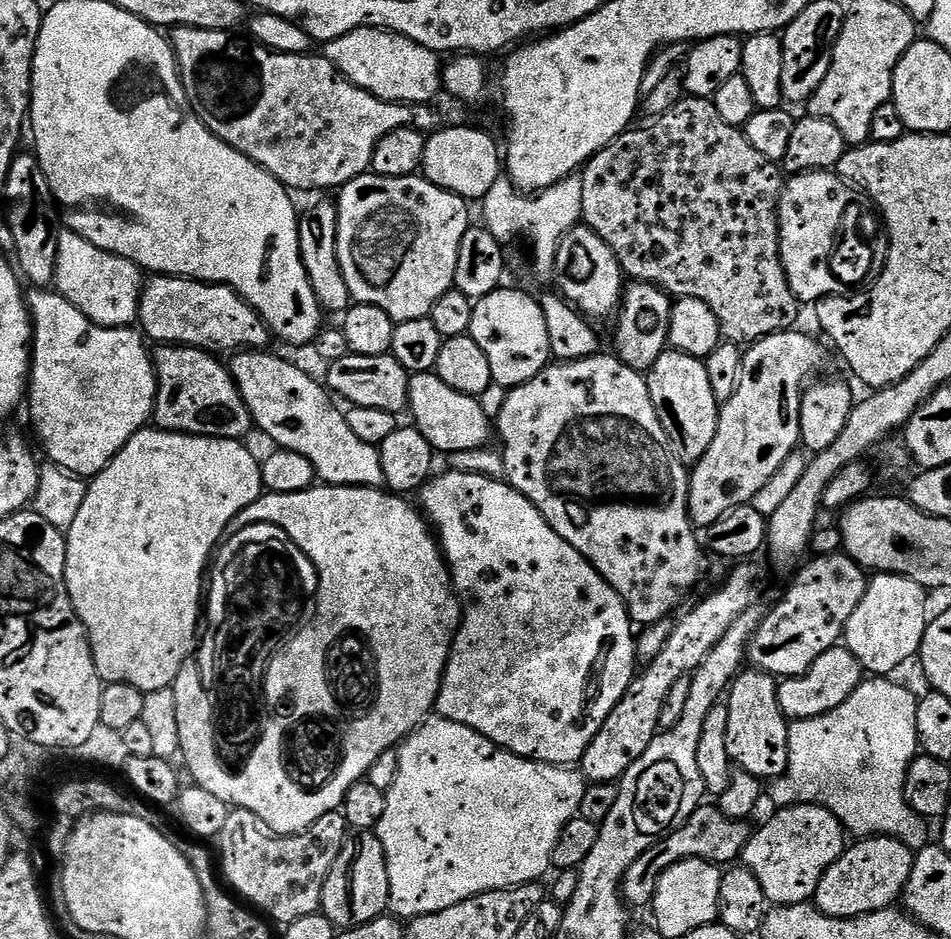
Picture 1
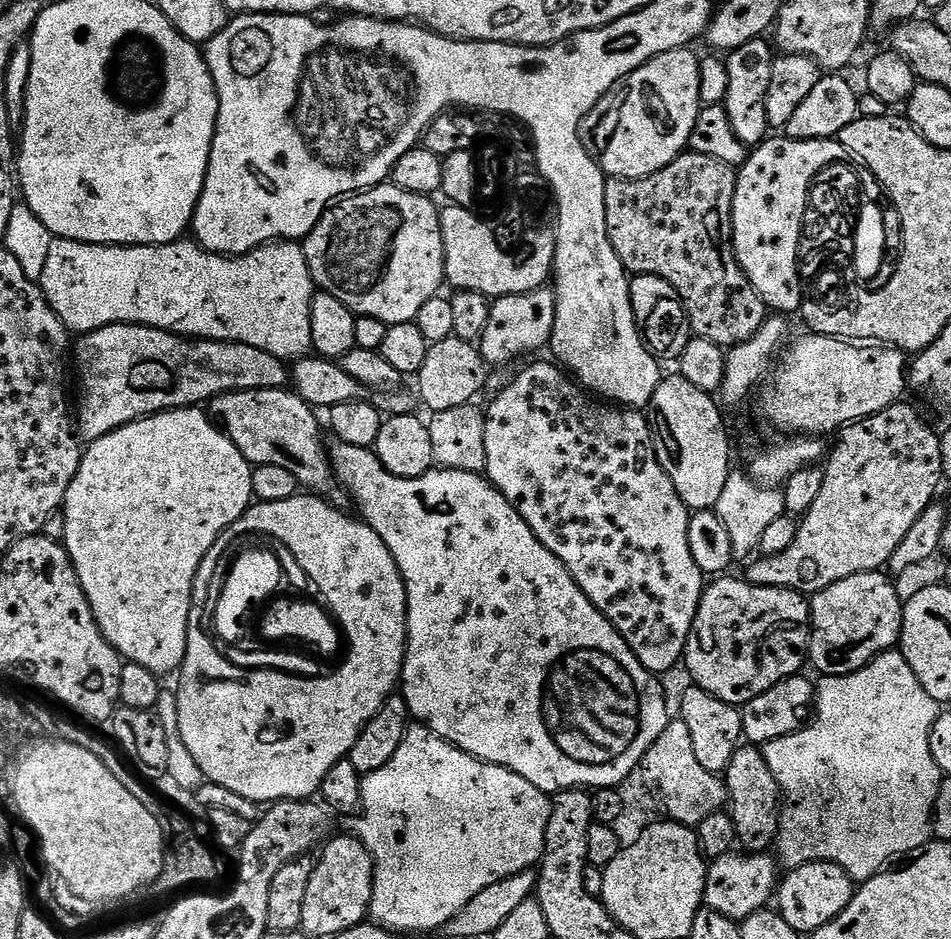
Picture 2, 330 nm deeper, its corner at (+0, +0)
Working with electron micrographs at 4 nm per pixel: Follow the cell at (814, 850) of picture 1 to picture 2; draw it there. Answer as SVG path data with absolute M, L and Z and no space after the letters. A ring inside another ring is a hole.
M768 854L732 855L717 856L707 865L704 873L704 904L710 910L724 914L726 918L741 922L760 909L769 907L778 888L778 864Z

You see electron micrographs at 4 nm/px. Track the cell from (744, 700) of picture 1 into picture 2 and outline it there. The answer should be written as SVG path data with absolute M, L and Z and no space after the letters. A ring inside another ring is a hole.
M756 746L737 748L734 758L730 758L728 768L722 774L726 793L726 815L732 824L732 835L735 843L740 843L745 853L760 854L769 847L770 840L764 835L774 824L778 812L778 790L775 780L769 774L769 767L764 762L763 751Z

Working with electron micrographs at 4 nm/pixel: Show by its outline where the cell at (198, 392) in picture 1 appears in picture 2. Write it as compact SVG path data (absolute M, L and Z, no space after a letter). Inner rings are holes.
M287 387L275 388L274 390L258 390L257 392L227 392L216 396L210 401L210 416L222 429L224 435L238 446L238 450L248 459L249 464L255 466L282 466L294 474L297 485L304 484L309 493L321 498L331 497L332 491L337 491L338 481L336 473L332 471L332 461L329 449L324 448L324 440L320 437L320 424L316 421L317 413L311 404L306 403L295 391Z

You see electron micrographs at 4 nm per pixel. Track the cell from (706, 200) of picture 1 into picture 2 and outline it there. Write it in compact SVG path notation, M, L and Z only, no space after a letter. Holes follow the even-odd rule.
M685 150L680 153L678 159L670 162L670 166L666 166L646 178L641 180L609 179L604 186L608 237L614 246L614 254L618 254L618 258L622 262L624 271L636 276L657 276L666 282L670 282L670 286L674 286L674 290L684 301L684 311L688 314L688 326L691 335L706 338L725 350L736 348L742 342L750 342L750 338L754 338L754 334L758 334L758 330L764 325L766 319L764 300L756 293L754 286L750 286L746 274L740 269L740 263L736 260L736 252L732 248L732 207L734 206L737 175L737 169L726 166L726 162L718 162L718 158L706 158L706 154Z

